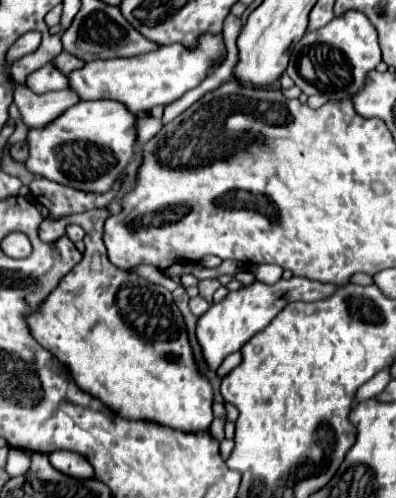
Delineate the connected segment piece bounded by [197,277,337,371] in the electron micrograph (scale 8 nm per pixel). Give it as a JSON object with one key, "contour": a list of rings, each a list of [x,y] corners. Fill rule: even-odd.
{"contour":[[[291,277],[287,281],[279,279],[275,285],[265,285],[261,281],[255,281],[251,285],[243,285],[239,291],[231,291],[223,301],[213,303],[209,311],[203,317],[199,317],[197,339],[199,339],[199,345],[203,347],[203,355],[209,369],[215,371],[229,353],[239,351],[255,333],[263,331],[287,303],[319,301],[329,297],[335,289],[337,289],[335,285],[311,281],[305,277]]]}

